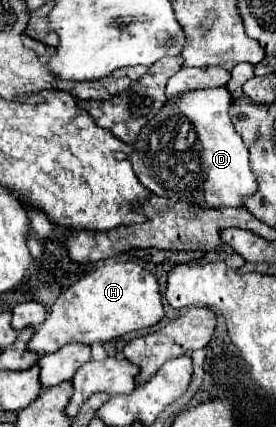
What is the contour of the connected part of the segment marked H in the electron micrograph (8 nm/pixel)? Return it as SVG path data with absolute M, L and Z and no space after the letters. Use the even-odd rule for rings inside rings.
M107 261L57 297L45 323L35 331L27 347L35 353L53 353L67 343L91 345L95 341L111 341L125 333L157 325L163 313L159 283L149 271L133 261Z

